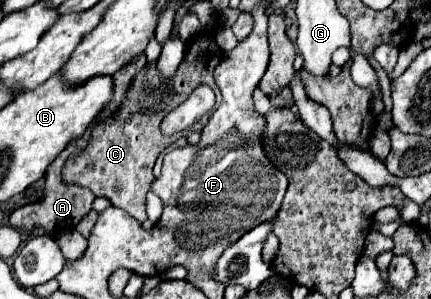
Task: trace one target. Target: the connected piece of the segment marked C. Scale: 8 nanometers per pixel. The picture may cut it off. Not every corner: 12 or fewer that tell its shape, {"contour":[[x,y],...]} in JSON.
{"contour":[[200,34],[172,80],[146,66],[112,120],[64,166],[66,184],[106,196],[138,222],[164,114],[220,64]]}

